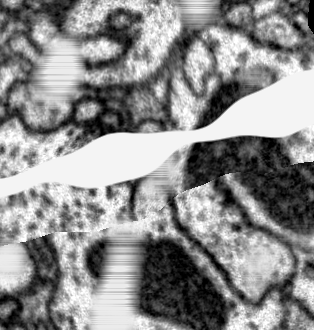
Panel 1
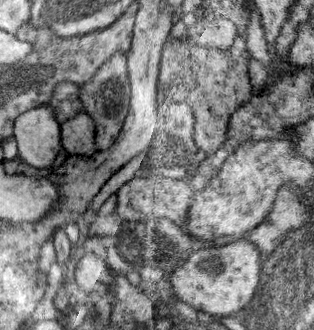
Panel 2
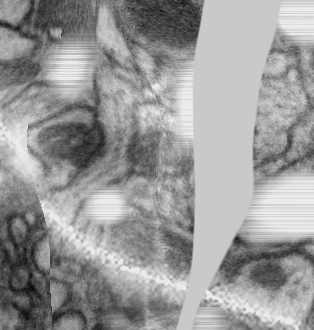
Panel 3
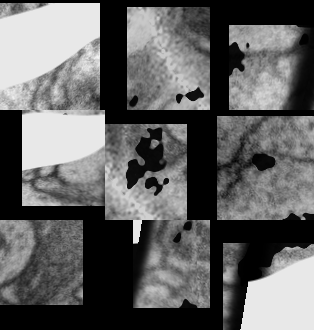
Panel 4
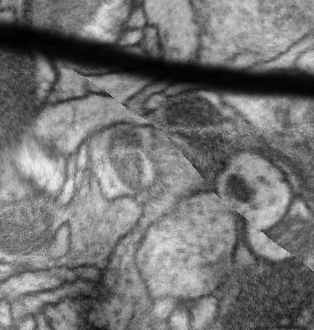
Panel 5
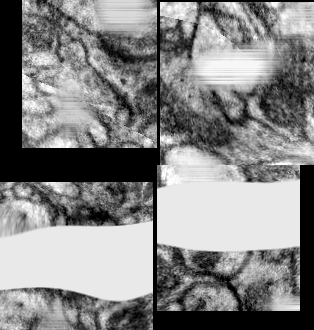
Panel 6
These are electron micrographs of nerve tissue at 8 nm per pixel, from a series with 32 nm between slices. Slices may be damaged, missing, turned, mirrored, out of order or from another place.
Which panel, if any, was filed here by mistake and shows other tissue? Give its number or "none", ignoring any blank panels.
1

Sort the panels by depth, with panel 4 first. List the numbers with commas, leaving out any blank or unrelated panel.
4, 5, 2, 3, 6

